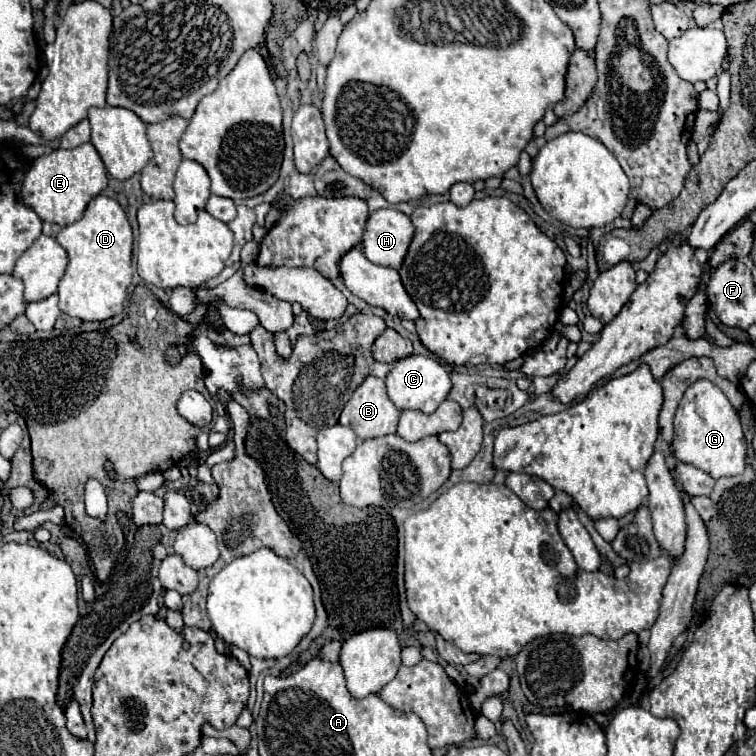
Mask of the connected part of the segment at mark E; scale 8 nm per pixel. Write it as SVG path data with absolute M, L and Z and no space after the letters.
M91 143L75 149L55 149L31 163L25 175L21 193L27 207L31 207L41 221L57 223L61 227L79 221L85 213L87 203L107 187L105 165Z

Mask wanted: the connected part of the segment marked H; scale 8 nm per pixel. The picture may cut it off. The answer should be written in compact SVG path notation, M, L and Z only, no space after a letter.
M379 209L369 215L363 233L363 253L369 261L399 269L413 239L411 219L395 209Z

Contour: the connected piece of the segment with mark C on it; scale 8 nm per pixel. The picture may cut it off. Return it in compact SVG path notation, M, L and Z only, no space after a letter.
M409 355L399 359L395 367L389 371L385 383L387 383L387 395L399 411L419 409L423 413L433 413L439 407L439 403L447 399L451 391L451 379L447 369L441 367L435 359L419 357L419 355Z

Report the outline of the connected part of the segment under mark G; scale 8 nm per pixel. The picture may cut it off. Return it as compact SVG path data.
M699 379L691 383L675 413L675 459L707 471L713 479L741 475L745 471L747 443L739 415L731 407L725 393L711 381Z

